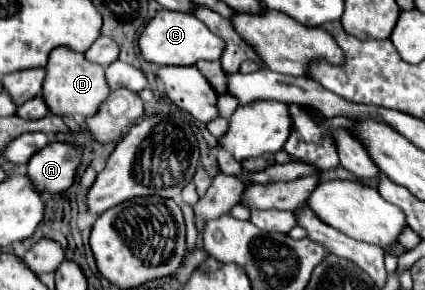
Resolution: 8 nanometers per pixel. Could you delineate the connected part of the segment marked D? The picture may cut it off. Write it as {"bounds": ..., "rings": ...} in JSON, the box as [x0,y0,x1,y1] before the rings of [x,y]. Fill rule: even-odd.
{"bounds":[43,46,109,118],"rings":[[[65,46],[55,48],[49,54],[45,72],[47,72],[47,76],[45,76],[45,84],[43,84],[43,100],[51,114],[89,118],[97,112],[99,104],[103,104],[105,98],[109,96],[109,86],[105,82],[105,68],[85,60],[83,54],[73,52]]]}

